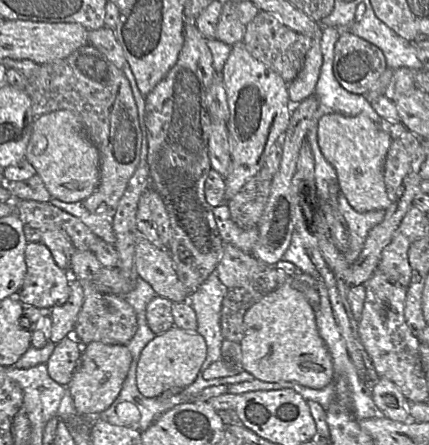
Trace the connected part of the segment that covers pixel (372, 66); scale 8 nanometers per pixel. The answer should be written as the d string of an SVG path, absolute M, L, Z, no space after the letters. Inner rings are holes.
M342 31L334 47L333 73L344 89L365 95L387 68L380 48L349 31Z

